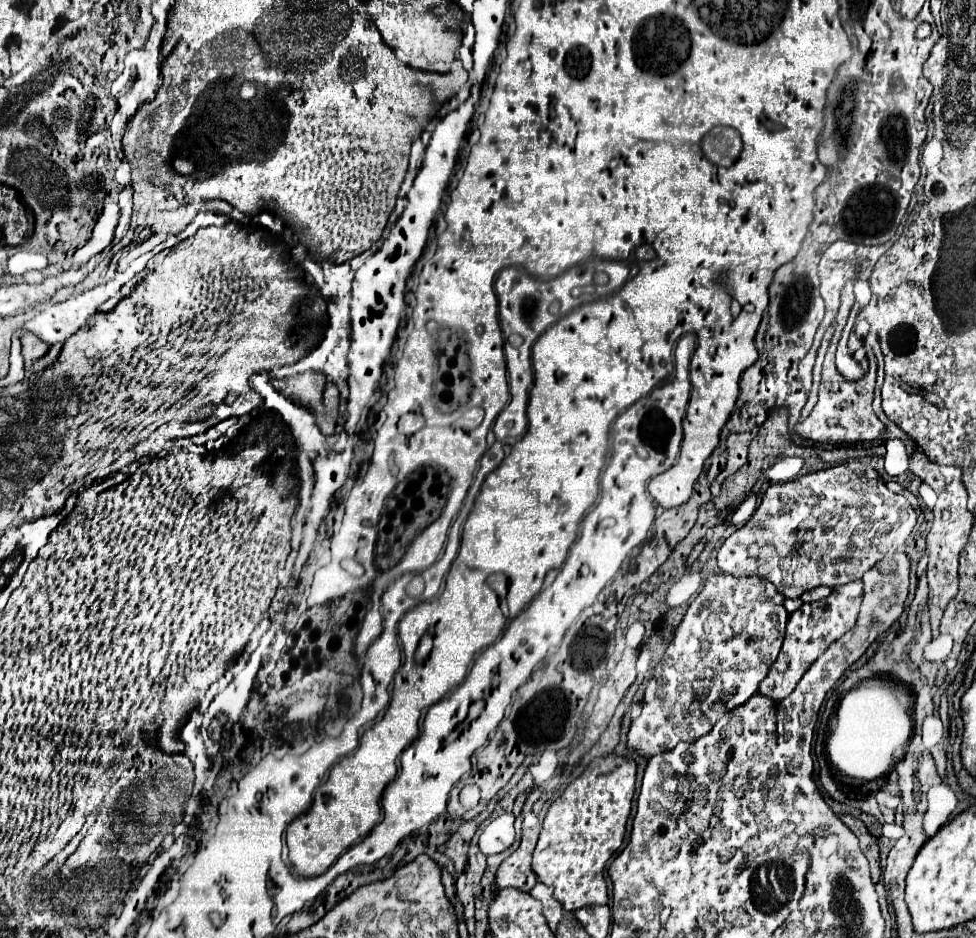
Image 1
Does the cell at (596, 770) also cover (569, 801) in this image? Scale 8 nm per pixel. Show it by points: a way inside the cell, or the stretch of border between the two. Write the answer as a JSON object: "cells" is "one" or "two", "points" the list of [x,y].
{"cells":"one","points":[[570,790]]}

